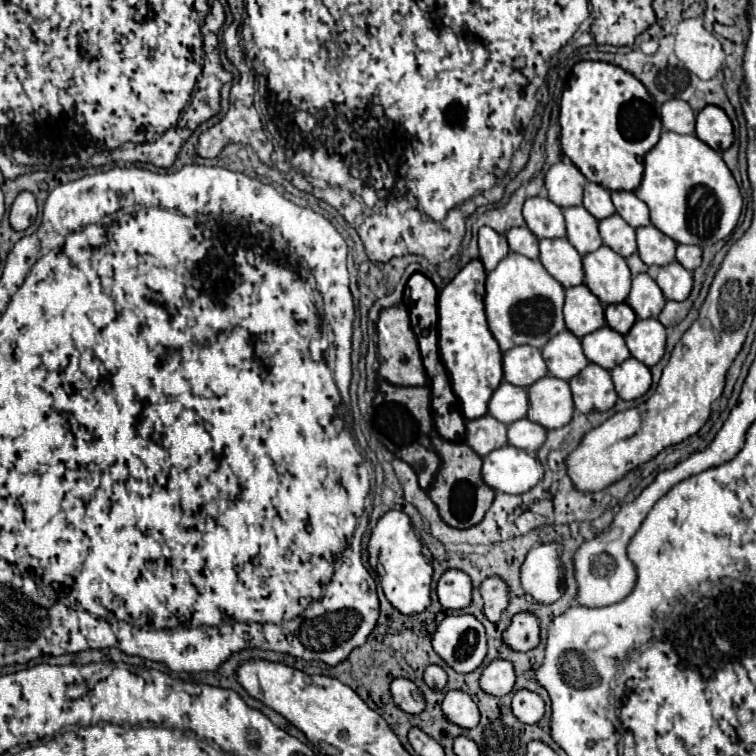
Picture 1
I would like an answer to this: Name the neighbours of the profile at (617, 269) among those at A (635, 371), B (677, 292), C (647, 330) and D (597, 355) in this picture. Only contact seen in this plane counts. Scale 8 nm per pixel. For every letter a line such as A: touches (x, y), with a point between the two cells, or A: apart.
A: apart
B: apart
C: apart
D: apart

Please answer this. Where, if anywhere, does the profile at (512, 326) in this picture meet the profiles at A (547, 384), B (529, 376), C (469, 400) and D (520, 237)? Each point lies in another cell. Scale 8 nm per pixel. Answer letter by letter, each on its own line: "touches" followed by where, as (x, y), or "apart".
A: apart
B: touches (522, 344)
C: touches (486, 317)
D: touches (523, 255)

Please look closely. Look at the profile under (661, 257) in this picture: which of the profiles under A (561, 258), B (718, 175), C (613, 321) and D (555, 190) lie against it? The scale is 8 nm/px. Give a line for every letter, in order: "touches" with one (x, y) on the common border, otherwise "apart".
A: apart
B: touches (664, 233)
C: apart
D: apart

